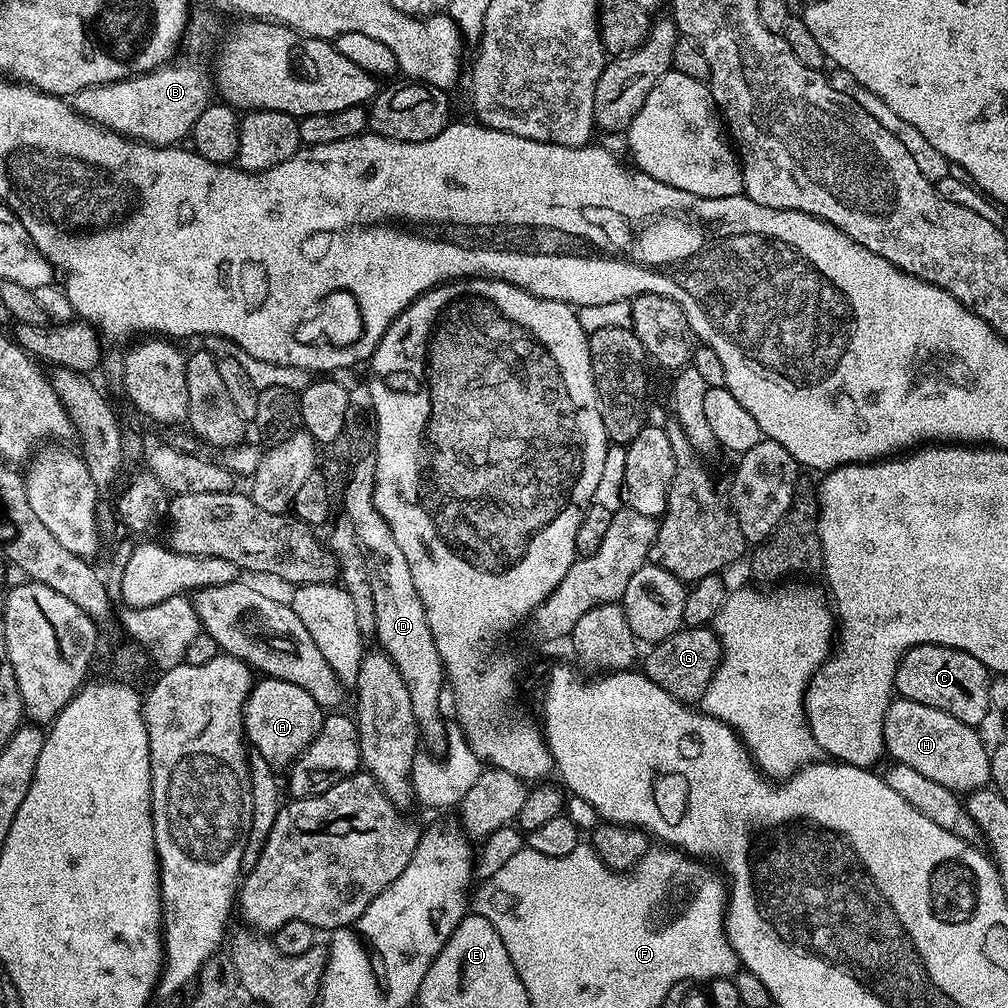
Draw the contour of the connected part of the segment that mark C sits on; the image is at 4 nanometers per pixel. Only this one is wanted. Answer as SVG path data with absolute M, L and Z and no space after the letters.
M945 644L914 646L896 668L895 691L903 699L934 706L958 718L958 722L966 722L973 726L980 726L980 723L987 718L988 712L990 713L991 685L989 670L986 666L982 666L982 662L978 662L978 658L962 650L954 650Z

